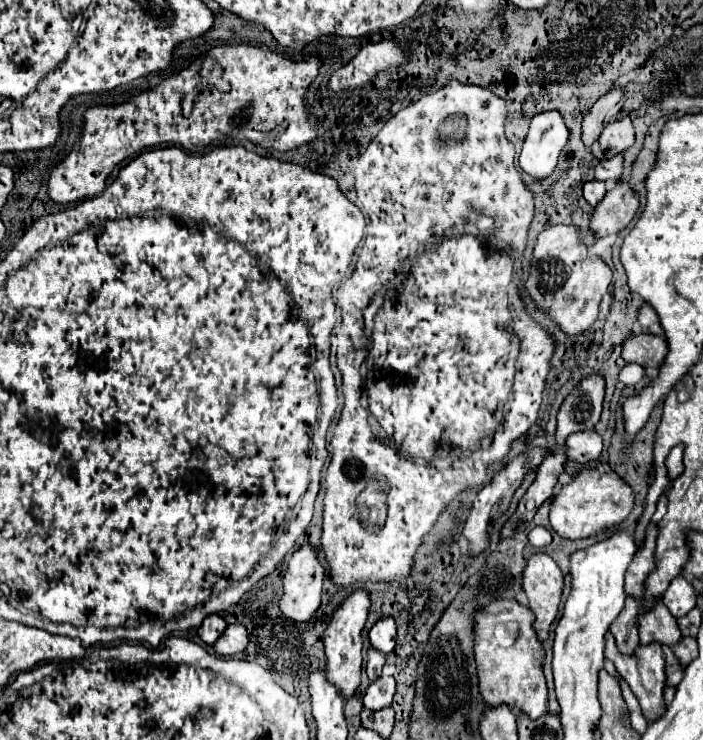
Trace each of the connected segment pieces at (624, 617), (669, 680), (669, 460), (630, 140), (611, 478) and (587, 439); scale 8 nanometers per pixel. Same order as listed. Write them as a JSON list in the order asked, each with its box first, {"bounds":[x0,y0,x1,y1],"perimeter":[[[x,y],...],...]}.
[{"bounds":[610,597,642,653],"perimeter":[[[630,597],[626,599],[626,607],[624,611],[618,615],[618,619],[612,623],[610,631],[614,633],[616,637],[616,643],[618,643],[618,649],[622,653],[634,653],[636,645],[640,643],[638,641],[638,629],[636,629],[636,621],[638,621],[638,615],[642,611],[642,603],[638,601],[632,601]]]},{"bounds":[664,645,684,687],"perimeter":[[[664,645],[664,659],[666,659],[666,685],[676,687],[684,677],[684,673],[682,673],[684,669],[676,661],[676,657],[674,657],[674,653],[672,653],[672,649],[668,645]]]},{"bounds":[664,445,684,479],"perimeter":[[[676,445],[676,447],[668,453],[668,457],[666,457],[666,461],[664,461],[670,479],[676,479],[676,477],[684,471],[684,465],[682,465],[682,453],[684,453],[684,445]]]},{"bounds":[600,115,634,157],"perimeter":[[[628,115],[608,123],[600,135],[600,147],[604,157],[614,157],[634,145],[634,127]]]},{"bounds":[550,469,634,539],"perimeter":[[[580,469],[572,481],[554,491],[550,505],[550,525],[564,539],[584,539],[606,527],[626,519],[634,507],[632,489],[612,471],[600,473],[598,469]]]},{"bounds":[566,431,602,463],"perimeter":[[[582,431],[582,433],[572,433],[566,439],[566,457],[570,461],[578,463],[588,463],[600,459],[602,453],[602,437],[596,431]]]}]

